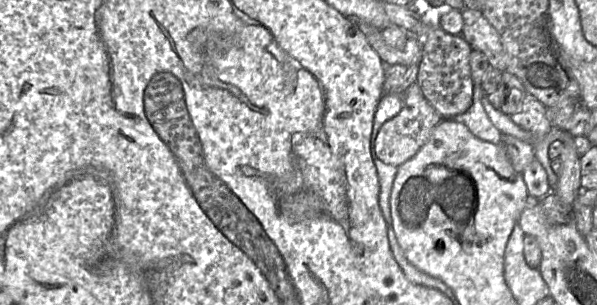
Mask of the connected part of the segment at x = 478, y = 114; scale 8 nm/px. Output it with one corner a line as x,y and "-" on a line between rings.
474,84
473,105
465,113
450,120
464,124
473,135
483,141
499,144
502,133
490,121
482,104
486,95
481,84

